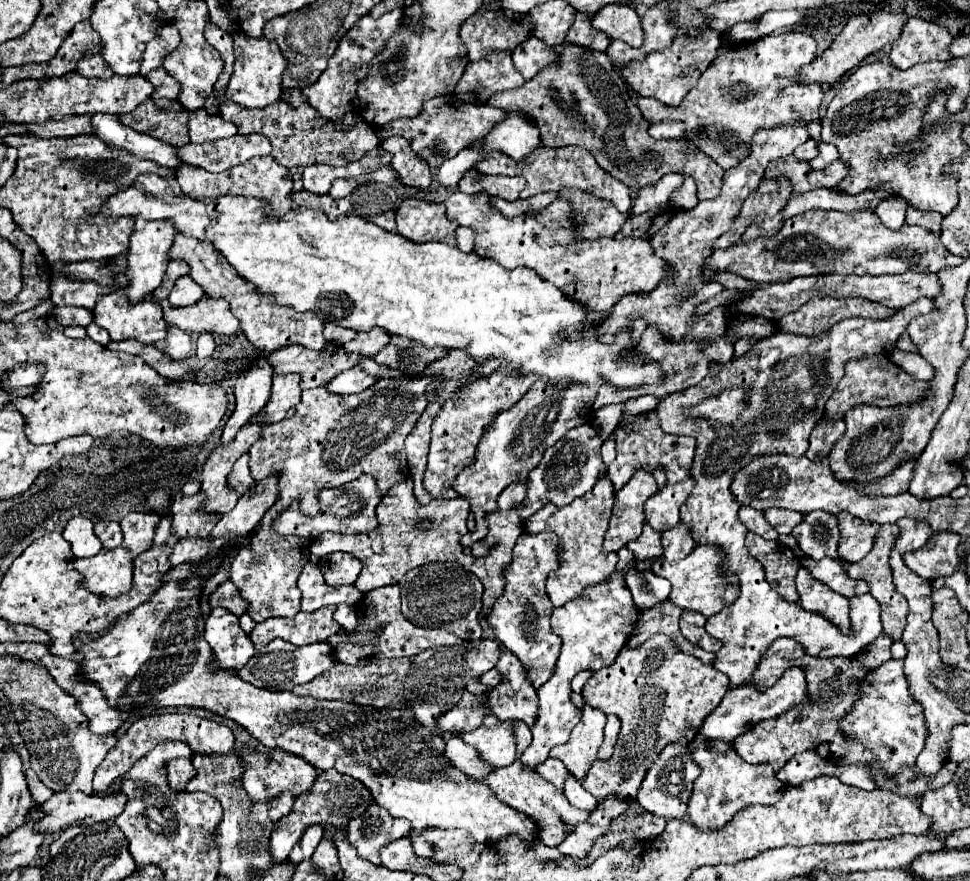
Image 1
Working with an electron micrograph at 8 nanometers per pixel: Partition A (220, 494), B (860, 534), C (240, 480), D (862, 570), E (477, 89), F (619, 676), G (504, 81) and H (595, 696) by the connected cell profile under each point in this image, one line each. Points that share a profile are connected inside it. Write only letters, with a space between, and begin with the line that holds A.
A
B
C
D
E G
F H

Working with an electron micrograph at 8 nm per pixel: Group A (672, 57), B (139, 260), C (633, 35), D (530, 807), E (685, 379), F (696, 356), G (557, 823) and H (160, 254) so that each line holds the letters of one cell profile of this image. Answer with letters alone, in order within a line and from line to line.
A
B H
C
D G
E F

